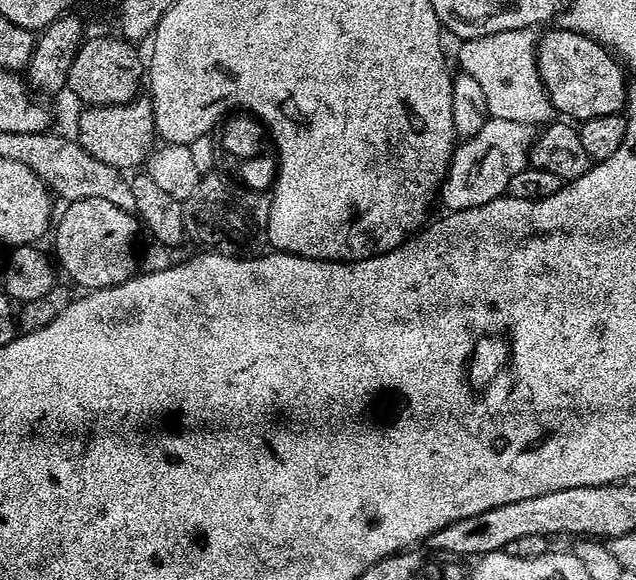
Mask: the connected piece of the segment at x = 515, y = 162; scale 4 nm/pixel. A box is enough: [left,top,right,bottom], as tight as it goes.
[438,116,537,212]

